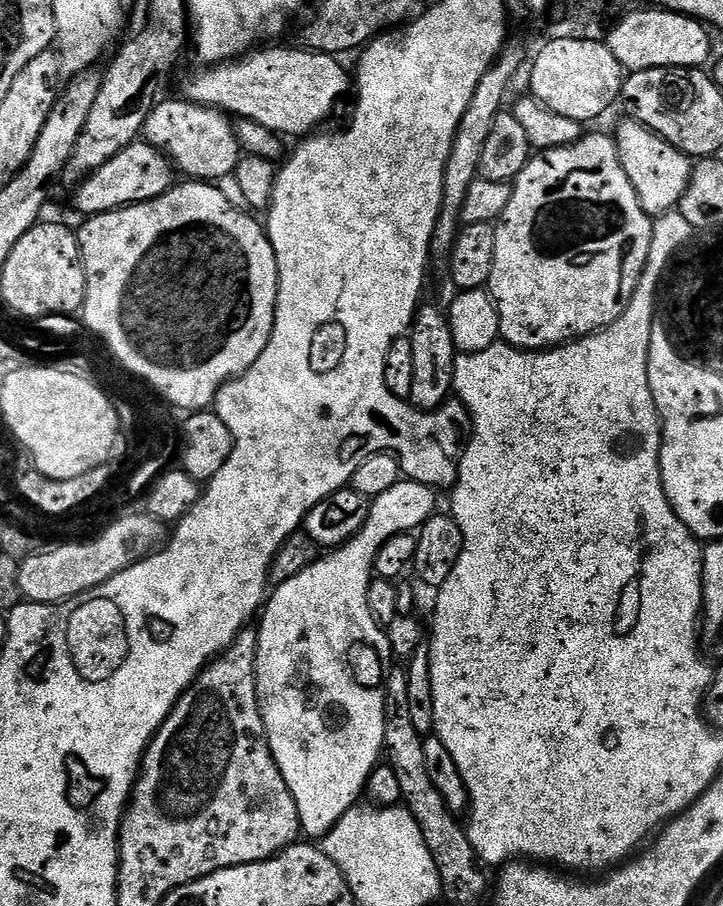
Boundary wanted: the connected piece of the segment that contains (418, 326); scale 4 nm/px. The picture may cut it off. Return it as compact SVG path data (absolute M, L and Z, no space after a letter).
M427 304L416 309L410 329L414 350L414 386L410 386L410 403L422 412L435 412L453 395L454 366L458 353L454 346L454 334L450 334L445 309Z

